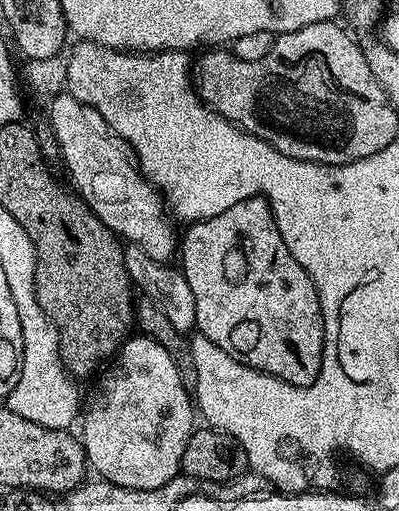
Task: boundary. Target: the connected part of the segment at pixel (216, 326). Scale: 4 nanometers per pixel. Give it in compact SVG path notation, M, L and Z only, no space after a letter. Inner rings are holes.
M249 197L238 201L228 211L210 217L207 221L195 221L180 237L180 268L192 287L196 299L196 329L228 355L240 363L258 369L290 387L305 387L318 378L322 366L324 323L322 308L312 279L292 259L292 251L284 247L276 219L266 198Z

